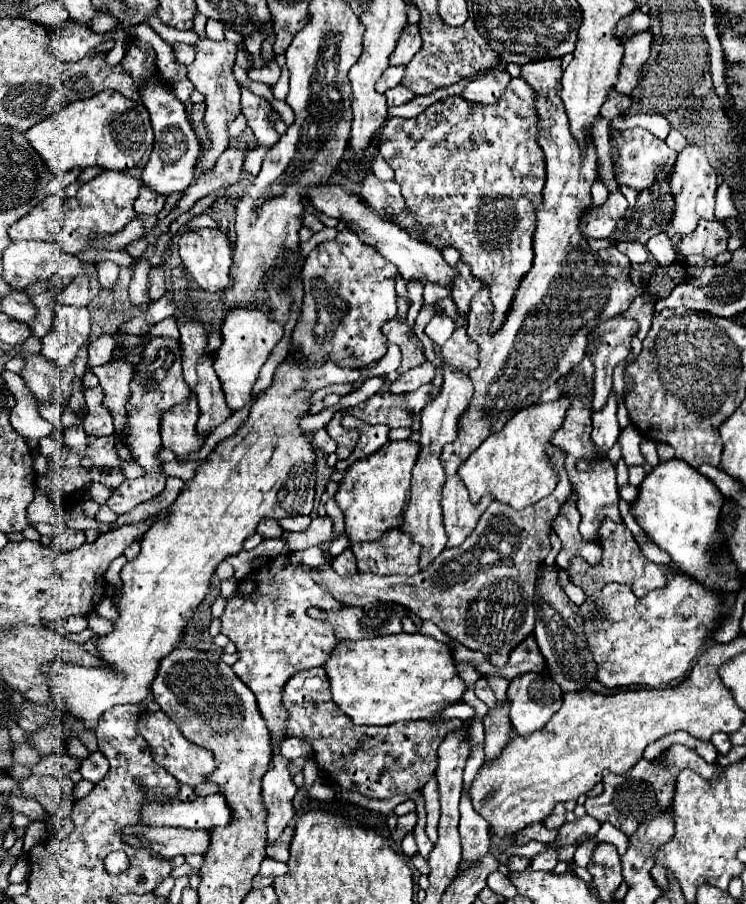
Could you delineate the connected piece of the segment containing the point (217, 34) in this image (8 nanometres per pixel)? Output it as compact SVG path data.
M208 19L208 23L206 23L206 35L208 35L210 39L222 41L222 39L224 39L224 25L222 25L220 21Z

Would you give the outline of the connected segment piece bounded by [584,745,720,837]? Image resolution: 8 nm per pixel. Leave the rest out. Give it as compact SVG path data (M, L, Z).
M672 745L668 749L668 753L664 755L664 761L666 761L666 765L642 759L624 775L604 773L604 781L602 781L604 793L598 797L586 799L586 803L584 803L586 813L592 815L594 819L598 819L600 823L610 821L616 829L620 829L622 833L626 833L630 837L640 827L644 817L648 817L648 815L654 817L654 815L662 813L672 803L672 797L674 797L672 785L676 785L676 777L684 767L696 771L704 779L716 779L716 771L720 771L720 765L704 763L702 757L698 757L694 751L690 751L684 745Z

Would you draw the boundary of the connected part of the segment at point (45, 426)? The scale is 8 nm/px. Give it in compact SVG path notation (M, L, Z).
M2 371L2 375L4 375L8 389L16 397L16 407L12 409L12 415L10 415L12 427L22 437L30 437L30 439L40 439L40 437L50 435L54 431L54 425L38 415L36 403L30 395L30 389L24 385L24 379L10 371Z

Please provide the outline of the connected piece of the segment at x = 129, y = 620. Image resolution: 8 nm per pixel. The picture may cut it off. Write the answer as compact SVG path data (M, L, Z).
M292 353L278 365L272 385L256 397L244 425L232 437L220 441L212 449L212 453L196 469L196 475L184 483L184 493L180 493L180 497L172 503L172 507L168 509L168 517L156 521L146 531L140 543L140 553L122 567L120 599L114 603L114 607L118 609L118 619L112 623L114 627L110 633L96 637L94 641L94 647L104 667L80 667L60 659L42 665L42 673L50 685L50 697L54 699L60 715L48 721L46 729L38 729L36 733L26 737L26 743L34 747L40 757L58 755L70 737L78 737L72 723L80 725L80 729L94 731L98 719L106 709L126 703L144 703L150 697L150 687L156 679L160 661L170 655L176 643L186 635L186 627L192 621L194 611L204 601L216 567L224 559L242 551L242 543L256 533L256 527L262 519L310 515L310 511L314 509L316 489L316 449L312 447L306 433L300 429L300 421L302 417L310 415L308 401L314 391L334 383L354 383L358 381L358 377L358 369L340 367L336 363L324 363L320 367L300 367L296 353Z

